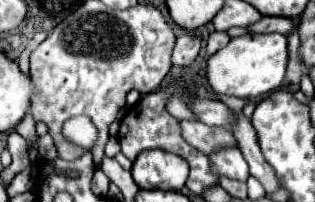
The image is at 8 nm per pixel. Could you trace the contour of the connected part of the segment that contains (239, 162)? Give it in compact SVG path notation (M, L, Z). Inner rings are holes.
M221 147L213 153L207 155L209 161L211 161L211 169L213 173L223 179L223 177L229 177L229 179L237 179L237 181L247 181L249 177L249 165L247 161L243 159L241 151L237 147Z

